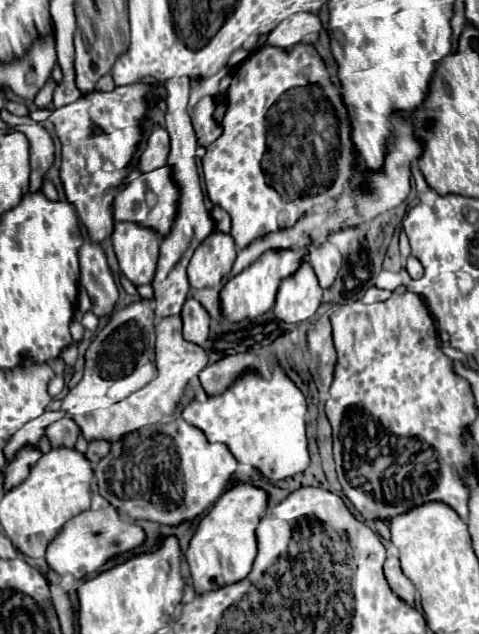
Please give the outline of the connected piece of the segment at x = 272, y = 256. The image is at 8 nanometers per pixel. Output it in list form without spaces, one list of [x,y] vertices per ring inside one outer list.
[[[266,250],[254,264],[250,264],[246,270],[242,270],[238,276],[234,276],[222,290],[222,312],[228,322],[240,322],[244,318],[256,318],[264,312],[268,312],[276,302],[276,292],[280,288],[280,282],[288,276],[292,276],[302,262],[306,260],[308,250]]]

